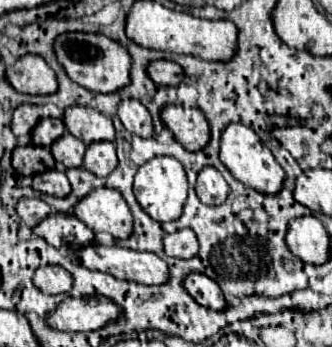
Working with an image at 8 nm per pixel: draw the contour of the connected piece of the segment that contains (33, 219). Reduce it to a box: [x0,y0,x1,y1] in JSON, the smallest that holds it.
[17,198,51,228]

